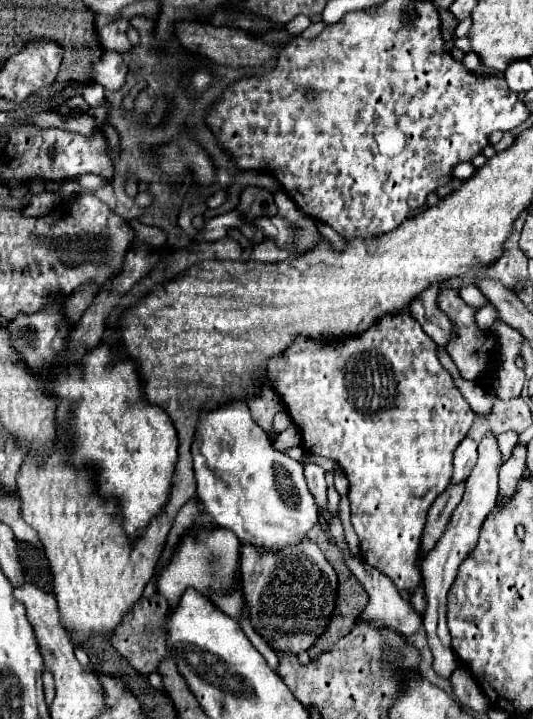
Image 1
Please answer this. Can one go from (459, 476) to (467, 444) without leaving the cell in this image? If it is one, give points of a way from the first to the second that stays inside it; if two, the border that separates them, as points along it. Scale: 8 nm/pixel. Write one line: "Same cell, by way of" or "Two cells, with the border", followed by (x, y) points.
Same cell, by way of (459, 475)

